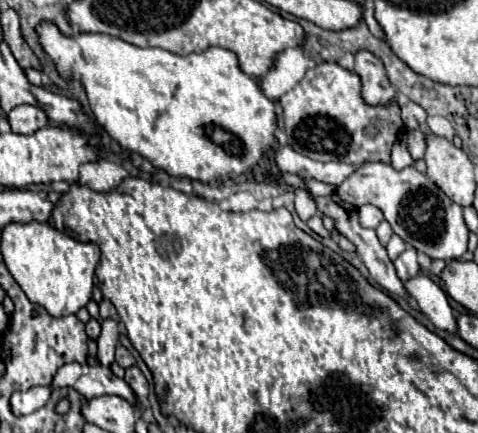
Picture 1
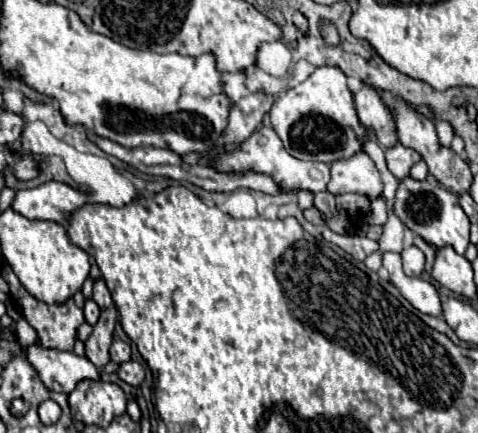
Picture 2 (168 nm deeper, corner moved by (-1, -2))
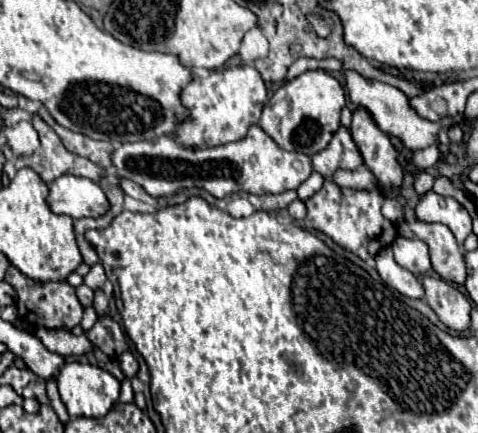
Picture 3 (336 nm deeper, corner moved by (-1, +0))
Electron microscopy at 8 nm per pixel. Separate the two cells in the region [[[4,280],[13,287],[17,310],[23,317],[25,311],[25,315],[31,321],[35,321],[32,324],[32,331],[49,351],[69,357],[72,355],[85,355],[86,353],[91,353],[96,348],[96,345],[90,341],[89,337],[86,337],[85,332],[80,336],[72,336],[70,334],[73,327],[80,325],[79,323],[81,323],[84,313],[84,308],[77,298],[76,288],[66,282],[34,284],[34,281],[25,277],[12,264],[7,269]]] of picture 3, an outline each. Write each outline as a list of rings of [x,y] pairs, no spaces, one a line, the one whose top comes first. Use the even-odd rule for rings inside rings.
[[[10,265],[6,271],[4,280],[13,287],[13,295],[17,310],[24,317],[25,315],[35,321],[33,327],[46,327],[70,332],[73,327],[80,325],[83,317],[83,307],[77,298],[76,288],[66,282],[56,282],[48,284],[34,284],[25,277],[17,267]]]
[[[33,327],[32,331],[49,351],[65,357],[85,355],[96,348],[85,332],[80,336],[72,336],[68,331],[46,327]]]

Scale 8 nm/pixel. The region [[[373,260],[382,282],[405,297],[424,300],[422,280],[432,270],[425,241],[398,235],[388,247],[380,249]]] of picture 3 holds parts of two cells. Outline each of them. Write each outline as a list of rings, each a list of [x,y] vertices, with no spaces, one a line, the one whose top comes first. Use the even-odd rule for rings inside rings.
[[[398,235],[390,247],[397,264],[413,273],[415,277],[421,279],[431,273],[432,265],[425,241]]]
[[[390,246],[380,249],[373,260],[382,282],[405,297],[424,300],[425,289],[422,280],[397,264]]]

